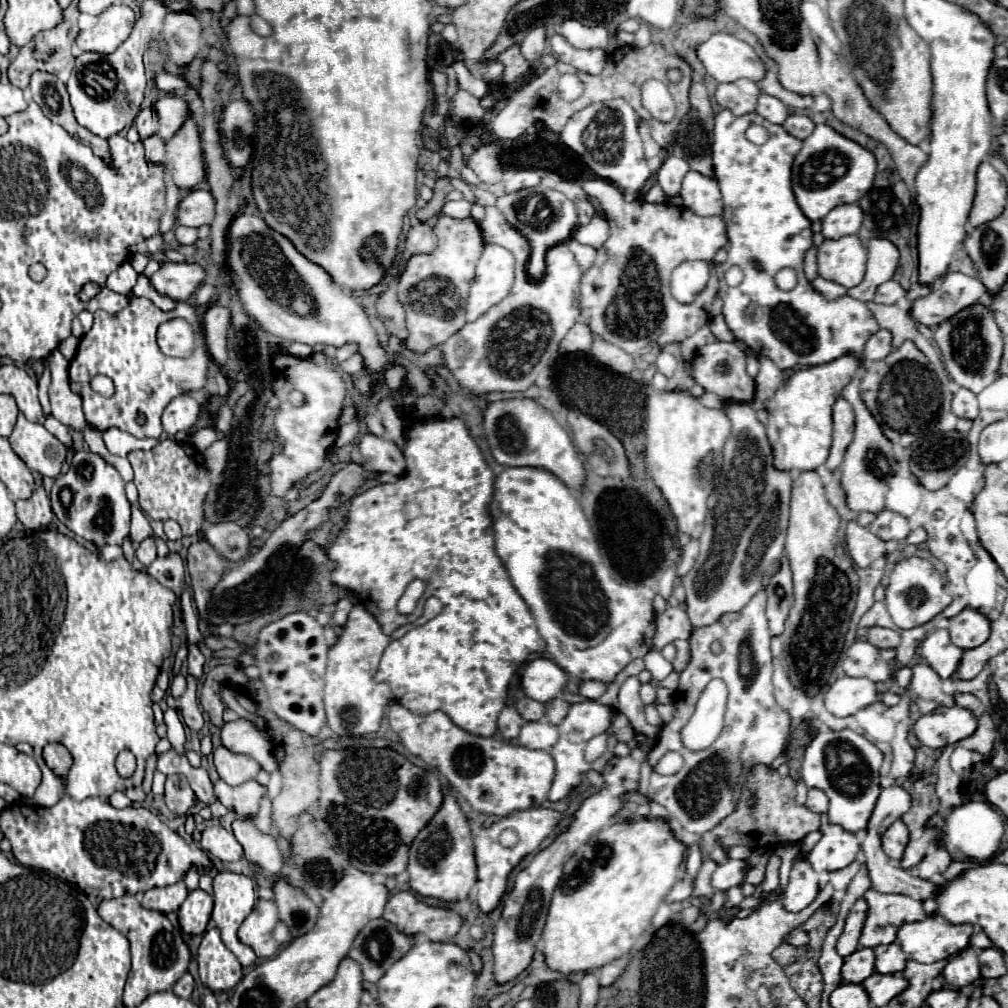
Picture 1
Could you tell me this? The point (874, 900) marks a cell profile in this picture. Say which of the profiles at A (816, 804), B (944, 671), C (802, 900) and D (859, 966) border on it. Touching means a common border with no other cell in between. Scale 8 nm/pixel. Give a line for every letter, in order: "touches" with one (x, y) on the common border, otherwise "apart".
A: apart
B: apart
C: apart
D: touches (867, 947)

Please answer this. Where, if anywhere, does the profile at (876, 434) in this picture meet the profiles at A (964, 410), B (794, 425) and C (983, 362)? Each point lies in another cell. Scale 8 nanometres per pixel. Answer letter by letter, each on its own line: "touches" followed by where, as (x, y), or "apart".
A: apart
B: touches (847, 384)
C: apart

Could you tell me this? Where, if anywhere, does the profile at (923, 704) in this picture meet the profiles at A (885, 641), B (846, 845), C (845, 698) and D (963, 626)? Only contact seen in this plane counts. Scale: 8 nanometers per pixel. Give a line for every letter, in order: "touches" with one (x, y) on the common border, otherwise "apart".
A: apart
B: apart
C: apart
D: apart

